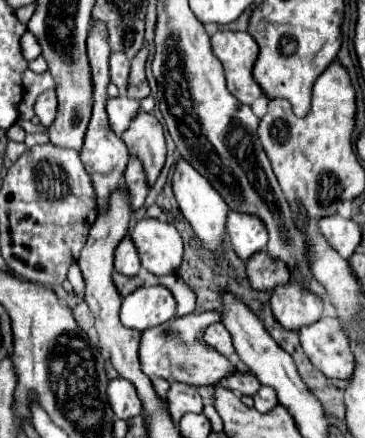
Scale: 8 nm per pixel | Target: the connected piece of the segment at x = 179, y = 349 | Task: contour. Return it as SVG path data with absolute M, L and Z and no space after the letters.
M204 311L204 313L190 313L172 321L166 321L164 325L158 325L156 329L148 329L142 333L140 339L140 365L146 375L158 375L168 381L180 381L188 385L216 385L220 379L236 371L236 367L230 363L230 359L222 357L216 349L210 345L204 345L204 331L208 325L222 321L220 311Z

